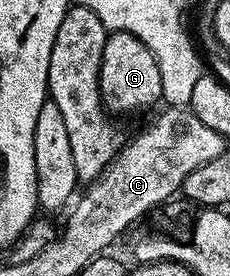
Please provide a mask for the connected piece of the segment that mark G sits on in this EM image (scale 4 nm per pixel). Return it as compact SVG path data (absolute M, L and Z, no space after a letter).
M110 32L105 38L101 70L97 76L97 86L101 92L101 104L110 114L137 113L149 109L156 101L162 100L163 79L155 55L135 35Z

